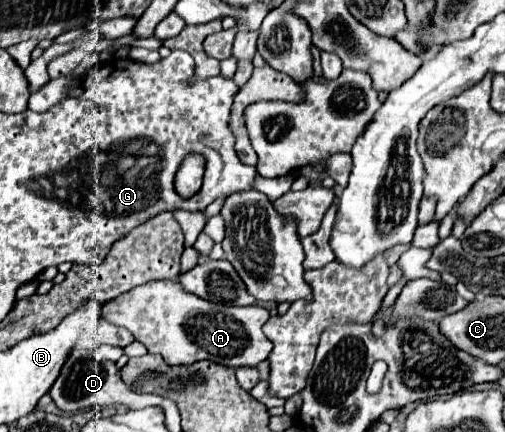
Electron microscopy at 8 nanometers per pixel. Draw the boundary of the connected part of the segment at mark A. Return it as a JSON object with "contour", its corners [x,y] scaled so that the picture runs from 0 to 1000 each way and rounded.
{"contour":[[[297,650],[222,692],[206,711],[206,738],[253,762],[293,817],[313,817],[337,845],[380,845],[416,831],[444,850],[507,850],[531,831],[539,794],[519,771],[531,715],[515,706],[459,711],[416,701],[360,669],[352,650]]]}

